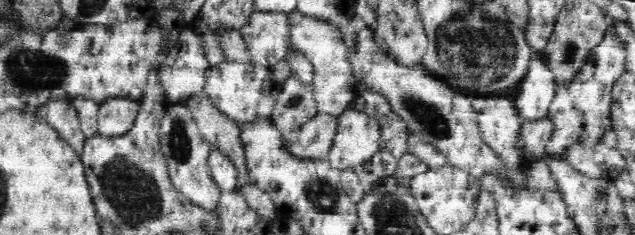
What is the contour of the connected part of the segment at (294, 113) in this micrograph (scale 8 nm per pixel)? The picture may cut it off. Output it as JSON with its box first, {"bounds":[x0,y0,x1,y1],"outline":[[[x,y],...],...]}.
{"bounds":[270,74,318,135],"outline":[[[292,74],[275,96],[270,120],[282,135],[294,133],[318,113],[313,86],[300,82]]]}

